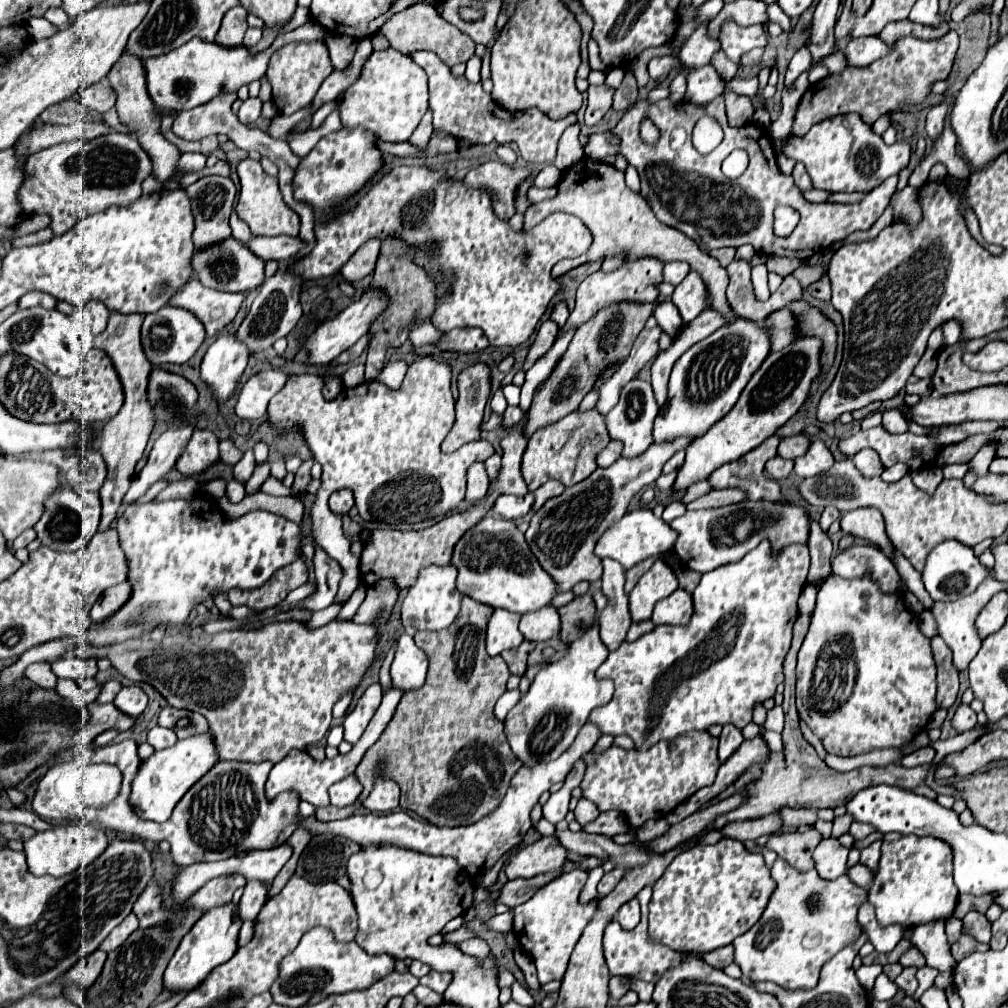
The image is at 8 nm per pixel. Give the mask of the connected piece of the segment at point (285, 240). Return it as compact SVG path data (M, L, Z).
M252 237L252 241L246 243L246 247L260 257L262 261L284 261L288 259L292 253L296 253L296 249L300 249L300 245L304 245L298 237Z

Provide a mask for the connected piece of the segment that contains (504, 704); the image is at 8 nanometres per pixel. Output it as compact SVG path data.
M512 689L512 691L506 691L500 699L498 699L498 703L496 703L496 717L502 721L504 717L506 717L506 713L516 705L516 701L520 699L520 691L518 689Z

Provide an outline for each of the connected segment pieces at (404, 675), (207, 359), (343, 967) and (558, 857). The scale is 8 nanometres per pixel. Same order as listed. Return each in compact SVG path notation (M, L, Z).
M404 631L396 639L396 653L390 669L392 681L396 681L400 689L410 691L424 683L426 671L428 671L428 657L422 653L422 649L416 647L412 633Z
M232 333L220 335L206 351L200 367L202 379L212 387L214 397L226 401L248 363L248 347L236 339Z
M326 927L310 929L300 945L282 959L278 979L272 983L270 993L274 1003L286 1005L286 1007L302 1007L314 999L322 999L334 993L348 993L354 989L366 989L372 983L376 983L386 973L394 971L394 963L390 957L368 957L364 949L356 945L356 941L350 943L338 943L334 941L334 935Z
M542 837L536 843L512 853L506 861L506 877L534 877L552 869L558 869L566 863L566 849L556 845L552 837Z

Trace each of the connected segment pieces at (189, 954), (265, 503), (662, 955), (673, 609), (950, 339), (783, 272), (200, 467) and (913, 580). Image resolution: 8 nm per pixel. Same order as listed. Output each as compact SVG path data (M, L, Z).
M226 903L206 911L180 941L164 973L164 987L170 991L192 991L196 985L200 985L214 967L226 963L236 953L240 927L242 927L242 921L238 917L238 907L234 903Z
M262 491L256 495L246 495L244 501L236 503L236 505L232 505L226 497L222 497L222 499L218 499L218 507L228 519L238 519L256 509L270 511L270 513L280 515L294 523L300 523L302 515L304 515L304 507L296 497L274 497L274 495L266 495Z
M650 885L644 887L637 895L641 908L641 920L640 925L636 929L624 931L616 921L612 921L606 927L603 935L603 950L608 969L610 969L610 975L629 976L648 981L648 983L656 983L666 969L670 969L672 965L680 963L680 953L678 951L672 951L666 945L662 945L662 943L654 943L648 937L648 906L651 896L652 887Z
M678 589L670 597L660 599L654 607L652 621L656 625L686 625L692 617L692 597Z
M948 321L946 325L942 325L942 333L944 333L944 341L942 341L944 347L954 345L960 339L960 329L958 329L958 325L954 321Z
M768 257L768 261L766 261L766 267L768 267L768 271L774 271L774 273L778 273L780 277L788 277L788 275L792 275L798 267L802 267L802 265L806 265L804 263L804 259L790 259L790 257Z
M196 429L196 433L192 435L192 439L186 445L186 451L178 459L176 469L184 477L192 477L192 475L204 473L208 467L212 467L218 461L220 461L218 437L212 431Z
M896 548L894 550L894 555L894 562L897 569L906 581L909 590L917 596L917 598L923 604L925 610L930 610L934 605L934 601L924 589L920 572L916 571L916 569L912 567L910 561L908 561L908 559L906 559Z

